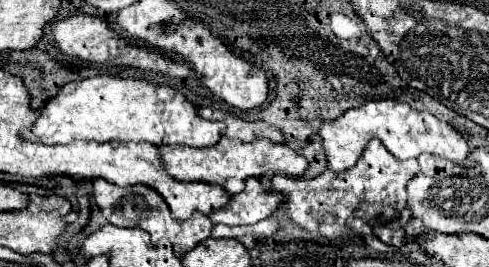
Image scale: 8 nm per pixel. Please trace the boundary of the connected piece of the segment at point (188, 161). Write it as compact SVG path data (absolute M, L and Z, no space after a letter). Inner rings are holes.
M222 137L218 143L212 147L184 147L184 149L174 149L174 147L158 147L160 151L160 161L164 169L178 181L190 183L190 181L200 181L208 185L220 185L224 191L230 195L240 193L244 189L244 179L246 177L262 177L268 171L274 173L284 173L298 177L308 169L308 161L292 151L290 147L282 143L270 143L268 139L254 139L250 143L242 143L238 139L228 139Z

